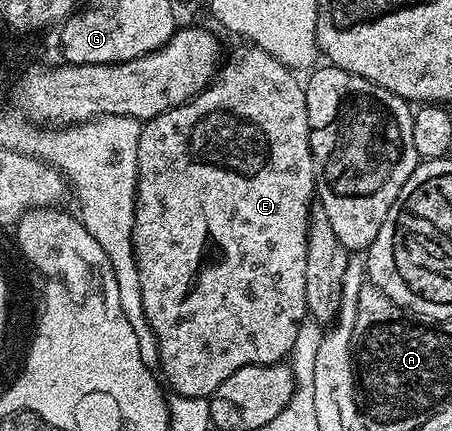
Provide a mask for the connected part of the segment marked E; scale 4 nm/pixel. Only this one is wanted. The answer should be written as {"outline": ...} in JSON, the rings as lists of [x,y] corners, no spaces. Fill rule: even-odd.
{"outline":[[[257,56],[258,58],[230,58],[226,62],[226,67],[218,75],[209,79],[208,85],[194,95],[189,102],[182,106],[172,108],[160,116],[142,122],[140,132],[140,144],[136,148],[136,192],[134,193],[134,227],[132,228],[132,240],[134,241],[134,259],[136,268],[140,274],[140,296],[144,300],[144,316],[152,328],[152,332],[158,341],[158,361],[160,372],[162,370],[167,382],[172,386],[171,391],[186,397],[211,397],[216,388],[220,386],[237,369],[246,366],[267,366],[270,363],[283,361],[290,354],[296,342],[297,330],[303,321],[308,318],[306,312],[306,277],[304,268],[306,267],[306,228],[310,220],[310,207],[312,199],[316,194],[314,185],[314,157],[310,151],[310,125],[308,124],[308,108],[306,107],[306,91],[299,75],[295,71],[286,67],[280,62],[267,56]],[[234,162],[246,162],[246,174],[238,171],[238,166]]]}

